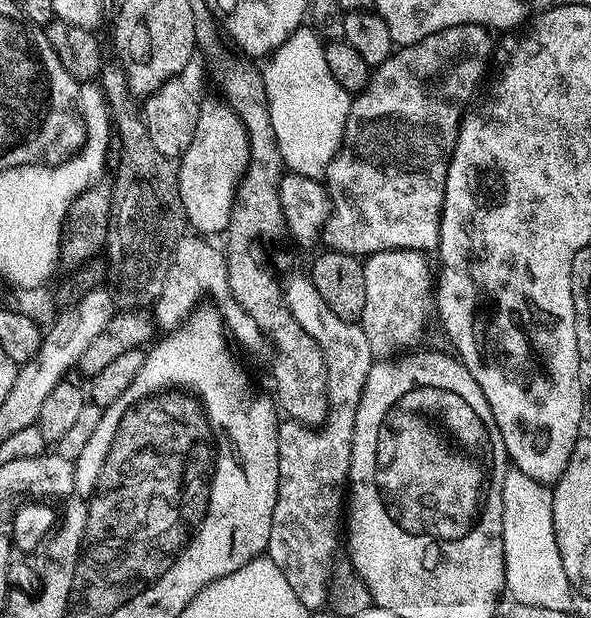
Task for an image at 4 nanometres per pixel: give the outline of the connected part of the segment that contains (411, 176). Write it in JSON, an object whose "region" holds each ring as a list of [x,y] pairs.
{"region":[[[454,26],[445,28],[433,36],[412,41],[410,44],[396,49],[387,57],[380,66],[374,67],[373,77],[370,85],[362,94],[352,97],[349,116],[345,120],[343,129],[343,143],[335,151],[333,160],[327,165],[325,175],[325,185],[327,196],[331,199],[331,211],[329,212],[325,224],[321,242],[328,250],[345,252],[356,256],[370,256],[379,254],[383,250],[418,250],[420,252],[438,251],[439,248],[439,225],[443,215],[443,201],[445,200],[445,180],[447,179],[447,165],[451,163],[451,153],[455,147],[455,141],[459,135],[459,124],[463,120],[463,115],[467,113],[476,97],[475,89],[479,86],[479,81],[483,78],[483,73],[487,70],[487,61],[493,58],[492,35],[485,26]]]}

